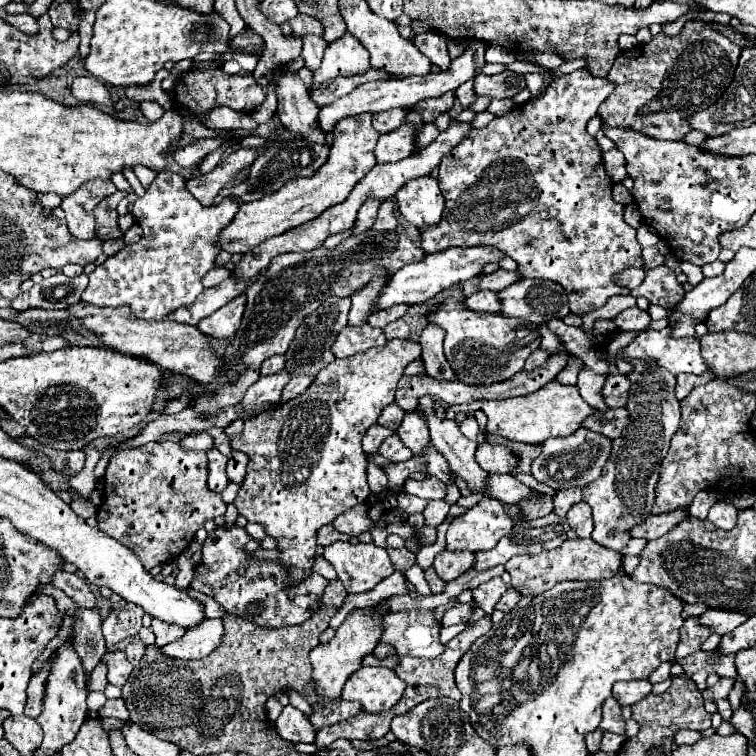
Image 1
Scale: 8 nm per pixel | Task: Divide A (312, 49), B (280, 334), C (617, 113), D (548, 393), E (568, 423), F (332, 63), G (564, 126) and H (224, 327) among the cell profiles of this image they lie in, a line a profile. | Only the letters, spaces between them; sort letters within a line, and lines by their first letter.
A
B
C
D E
F
G
H

